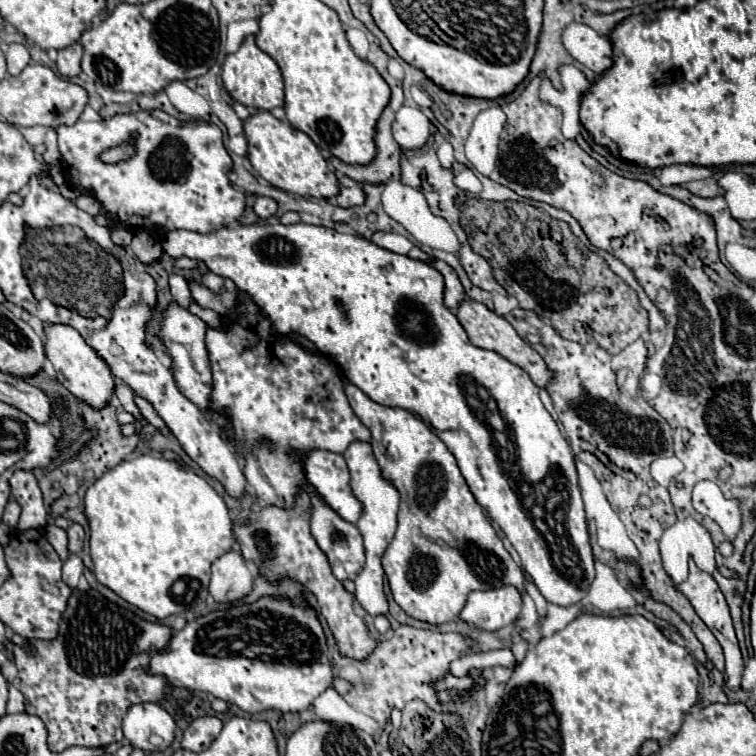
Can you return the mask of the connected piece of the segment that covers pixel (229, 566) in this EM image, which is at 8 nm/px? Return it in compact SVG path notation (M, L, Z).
M228 551L212 563L210 593L216 601L228 603L250 593L254 575L246 567L240 551Z

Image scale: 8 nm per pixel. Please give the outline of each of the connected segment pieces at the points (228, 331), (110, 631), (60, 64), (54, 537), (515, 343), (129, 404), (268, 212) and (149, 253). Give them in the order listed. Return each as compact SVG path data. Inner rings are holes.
M238 291L238 301L234 305L232 317L222 317L222 329L206 327L206 349L210 357L212 371L212 393L210 393L210 411L222 411L232 435L236 439L238 455L246 461L244 477L254 487L256 497L262 505L276 507L294 507L294 501L300 491L310 497L312 513L310 513L310 531L316 539L318 547L326 553L328 563L336 579L354 579L364 565L364 545L362 535L356 525L344 521L330 505L318 497L314 487L306 481L304 473L304 457L314 449L326 449L332 453L344 453L354 441L370 441L370 431L362 425L362 421L354 415L348 399L344 395L344 375L332 357L308 351L300 343L292 341L286 335L274 333L270 319L260 311L254 299Z
M74 589L66 611L62 613L62 621L58 621L58 637L50 641L30 639L28 645L14 645L14 665L18 675L14 685L24 695L24 711L28 715L36 715L44 721L48 729L48 749L52 753L62 753L72 745L82 747L106 747L110 743L120 743L122 735L122 719L126 711L136 703L160 703L160 701L190 701L192 691L172 687L168 693L168 681L164 675L150 675L148 663L154 653L160 653L168 647L174 631L168 625L160 625L154 621L146 621L138 617L130 609L122 609L116 603L108 601L96 589L78 591Z
M74 43L70 47L64 47L58 51L56 67L64 77L76 77L80 73L80 61L82 61L82 45Z
M49 524L44 528L43 532L50 545L54 547L54 551L60 555L60 559L66 561L68 559L68 549L66 549L68 537L66 531L54 524Z
M464 299L464 301L458 305L456 317L458 317L458 321L462 323L462 327L466 329L466 335L468 335L468 339L470 339L472 345L500 353L504 359L508 359L510 363L514 363L514 365L518 365L520 369L524 369L524 371L530 375L530 379L532 379L538 387L546 387L546 383L550 381L552 373L546 369L546 363L542 361L542 357L540 357L528 343L524 343L524 339L514 331L514 327L512 327L504 317L496 315L496 313L490 311L486 305L482 305L482 303L478 303L478 301L472 301L472 299Z
M116 379L116 385L114 385L114 395L118 397L118 401L122 403L122 407L126 409L126 411L130 411L136 419L140 419L140 413L138 413L138 407L136 407L136 403L134 403L134 395L132 395L132 389L126 385L126 383L122 383L120 379Z
M256 197L254 211L256 211L258 217L262 217L262 219L270 219L270 217L276 213L276 209L278 209L278 205L276 205L274 199L270 199L270 197Z
M138 233L132 239L132 251L140 263L152 263L160 257L162 247L150 233Z

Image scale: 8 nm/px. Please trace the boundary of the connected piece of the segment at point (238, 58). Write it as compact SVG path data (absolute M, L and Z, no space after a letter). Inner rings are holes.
M246 37L240 49L232 55L226 57L222 65L222 87L230 93L230 97L246 107L262 109L262 111L272 111L274 107L284 107L284 83L282 83L282 73L276 65L276 61L258 49L254 37Z

